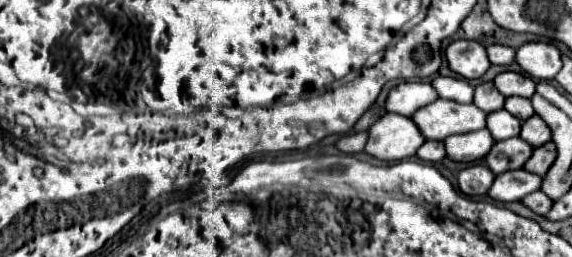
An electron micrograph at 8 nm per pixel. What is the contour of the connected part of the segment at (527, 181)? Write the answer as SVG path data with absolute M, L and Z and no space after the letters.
M521 168L495 176L495 182L491 184L487 196L497 202L517 202L539 188L541 188L541 176Z

